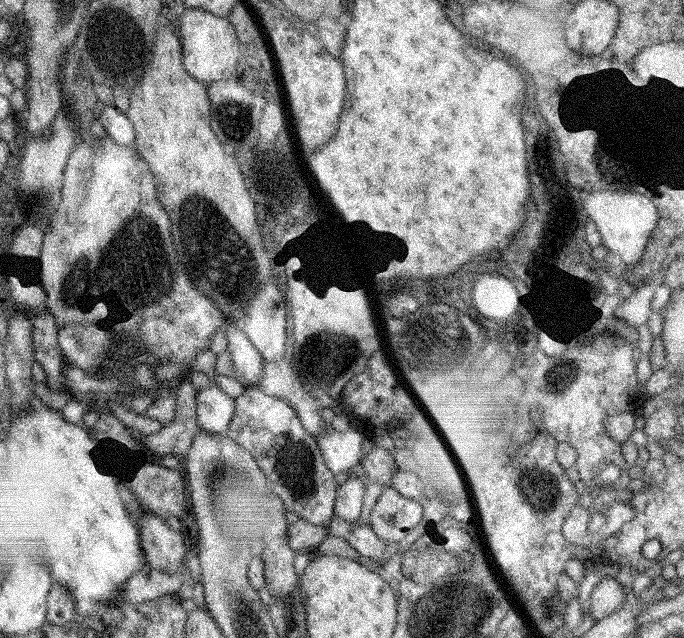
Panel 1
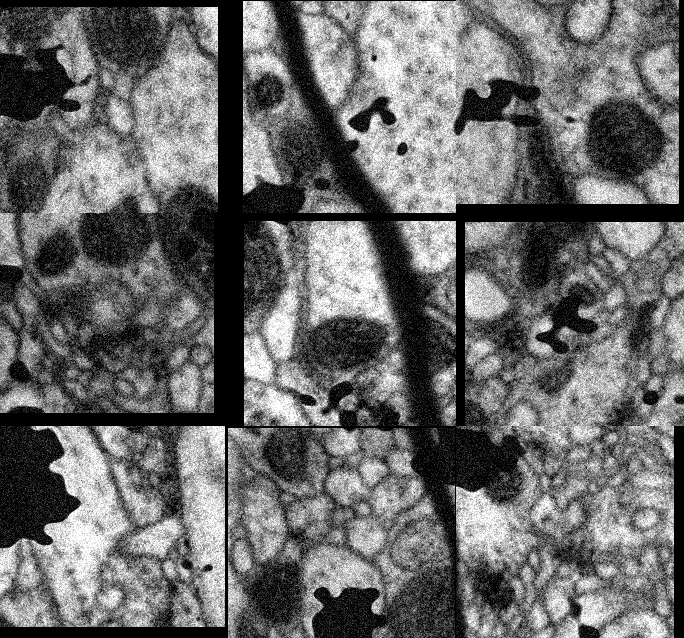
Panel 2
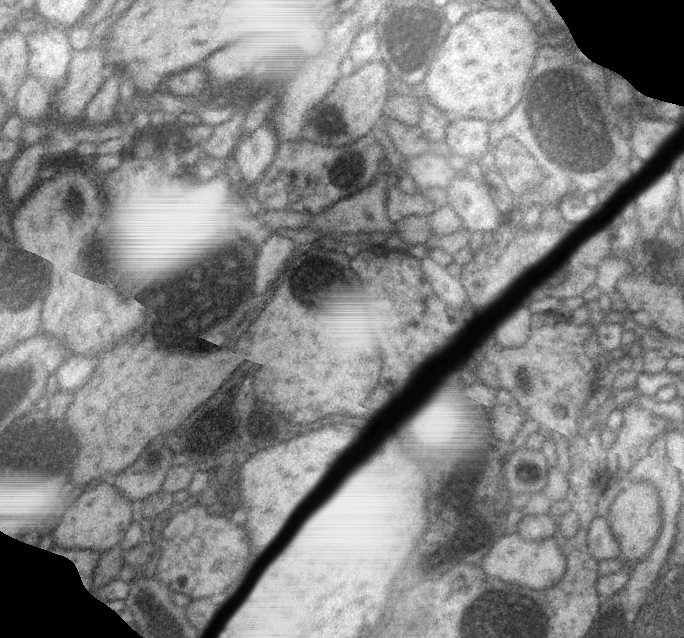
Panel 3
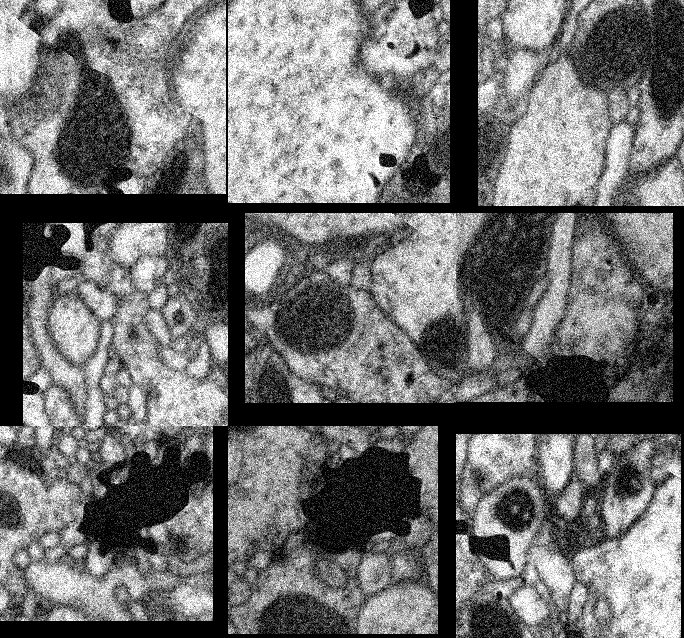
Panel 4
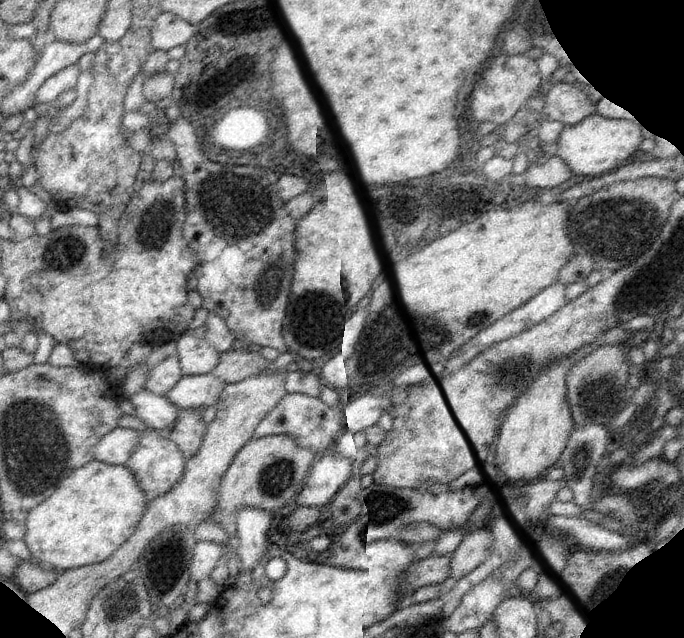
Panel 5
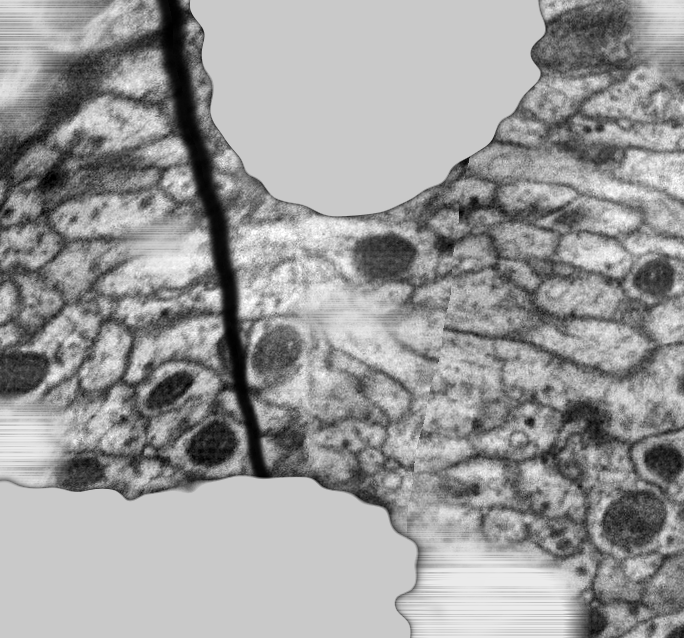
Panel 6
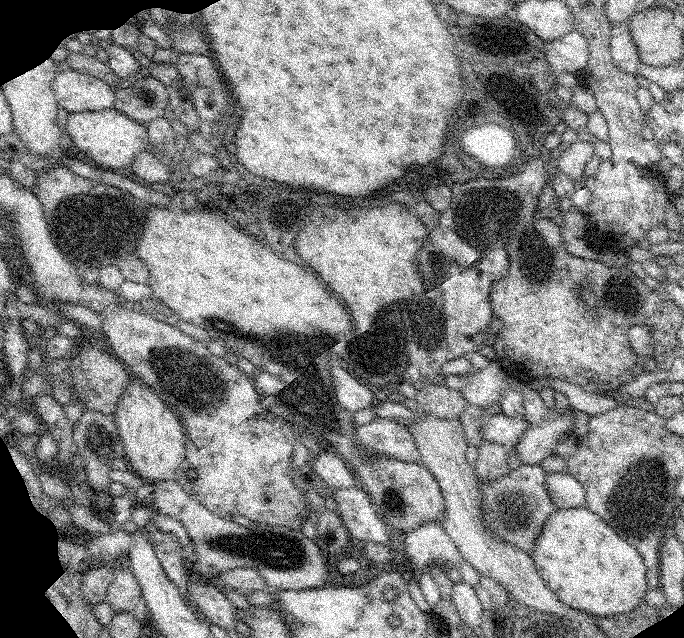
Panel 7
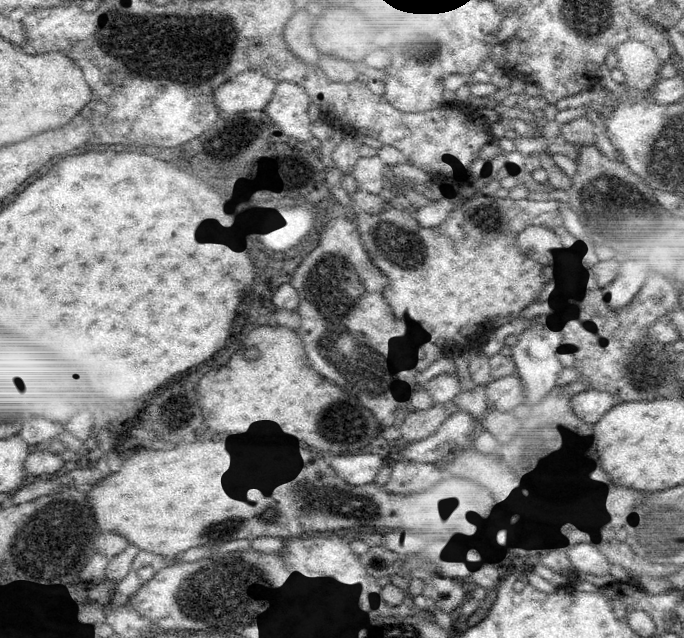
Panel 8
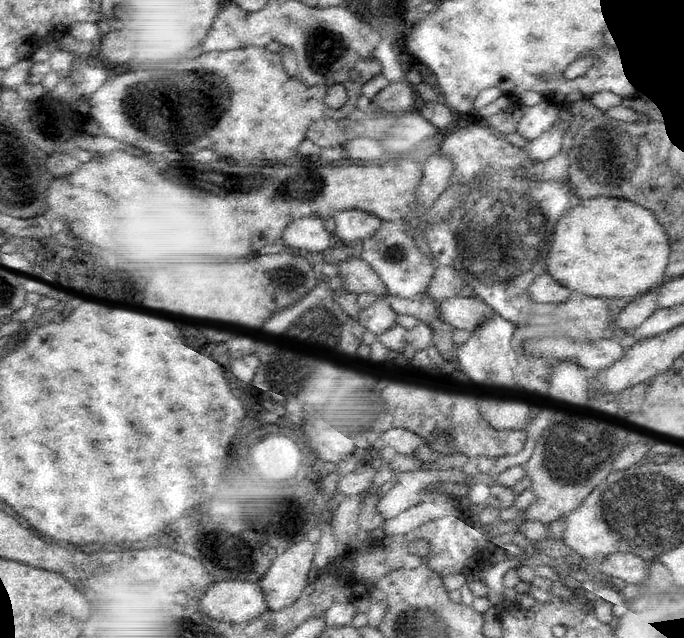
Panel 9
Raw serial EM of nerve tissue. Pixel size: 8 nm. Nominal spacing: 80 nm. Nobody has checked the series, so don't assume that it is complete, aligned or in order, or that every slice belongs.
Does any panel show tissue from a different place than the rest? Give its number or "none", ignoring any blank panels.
6

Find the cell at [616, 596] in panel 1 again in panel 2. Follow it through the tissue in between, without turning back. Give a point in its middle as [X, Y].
[559, 597]

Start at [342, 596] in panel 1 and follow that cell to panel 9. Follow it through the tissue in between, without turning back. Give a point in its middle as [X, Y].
[608, 247]

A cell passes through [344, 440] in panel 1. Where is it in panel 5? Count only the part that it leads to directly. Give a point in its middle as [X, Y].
[203, 390]

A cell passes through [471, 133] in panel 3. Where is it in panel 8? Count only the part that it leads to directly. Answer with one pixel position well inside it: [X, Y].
[590, 405]

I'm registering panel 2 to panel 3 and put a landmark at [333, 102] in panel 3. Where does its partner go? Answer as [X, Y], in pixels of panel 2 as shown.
[238, 499]

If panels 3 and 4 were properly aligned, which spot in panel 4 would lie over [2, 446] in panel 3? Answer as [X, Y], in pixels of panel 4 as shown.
[645, 27]

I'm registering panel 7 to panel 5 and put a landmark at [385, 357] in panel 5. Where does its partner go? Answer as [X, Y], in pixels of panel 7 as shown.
[300, 402]

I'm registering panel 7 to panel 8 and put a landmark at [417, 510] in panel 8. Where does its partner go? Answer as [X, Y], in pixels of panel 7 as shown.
[371, 464]

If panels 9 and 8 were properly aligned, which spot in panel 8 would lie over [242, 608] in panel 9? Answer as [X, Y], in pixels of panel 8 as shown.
[242, 88]

